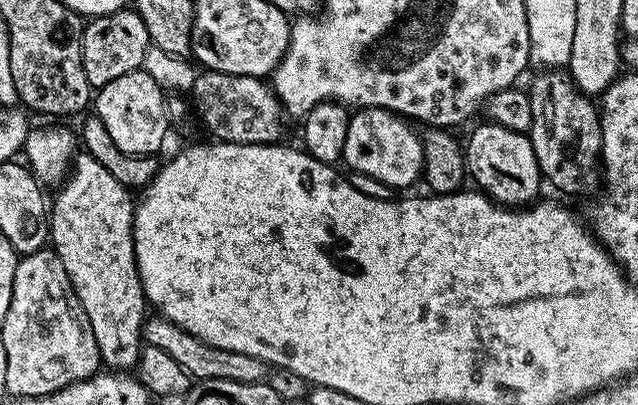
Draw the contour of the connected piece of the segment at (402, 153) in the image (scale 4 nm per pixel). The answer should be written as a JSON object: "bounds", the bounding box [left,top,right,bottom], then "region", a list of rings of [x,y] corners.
{"bounds":[343,108,424,190],"region":[[[360,108],[351,113],[346,130],[346,146],[343,163],[349,164],[352,172],[361,172],[370,178],[378,178],[378,182],[386,182],[393,190],[408,188],[415,180],[421,179],[424,171],[424,141],[421,133],[415,132],[413,125],[405,117],[398,116],[387,108]]]}

